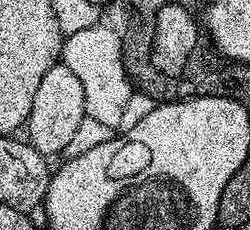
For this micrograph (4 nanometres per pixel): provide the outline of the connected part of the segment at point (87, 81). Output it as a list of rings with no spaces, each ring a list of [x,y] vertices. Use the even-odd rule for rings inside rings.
[[[99,23],[65,36],[61,62],[82,82],[85,116],[102,125],[119,128],[123,110],[134,93],[134,87],[123,63],[122,35]],[[84,43],[84,47],[80,47]]]

